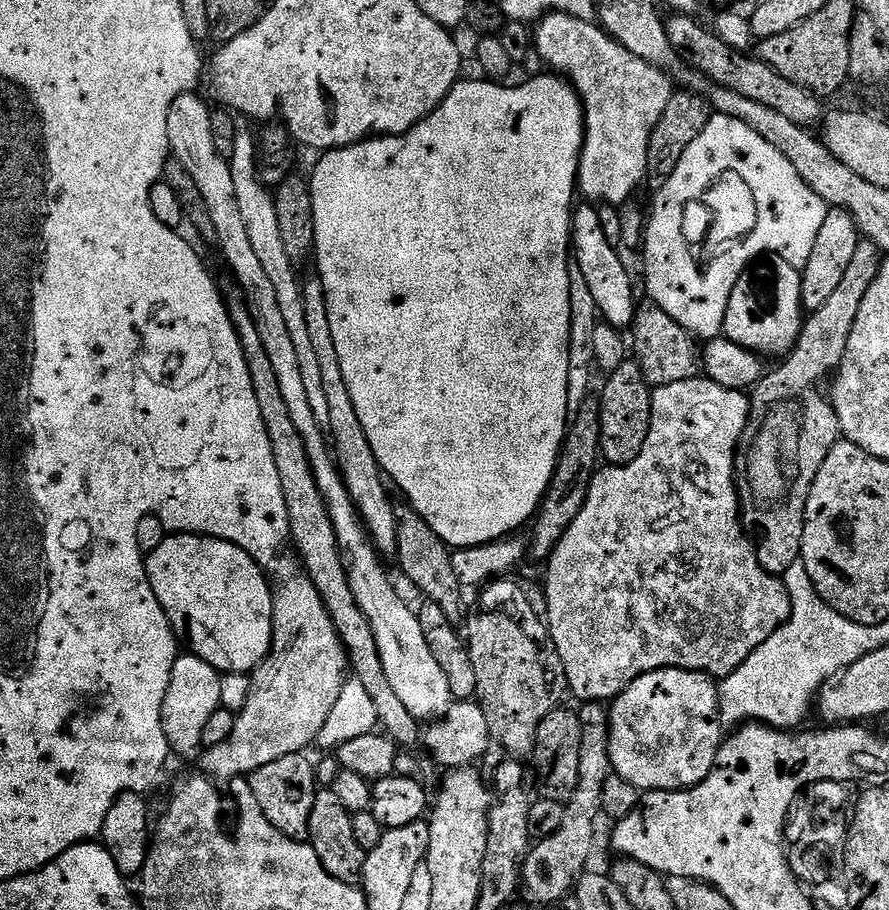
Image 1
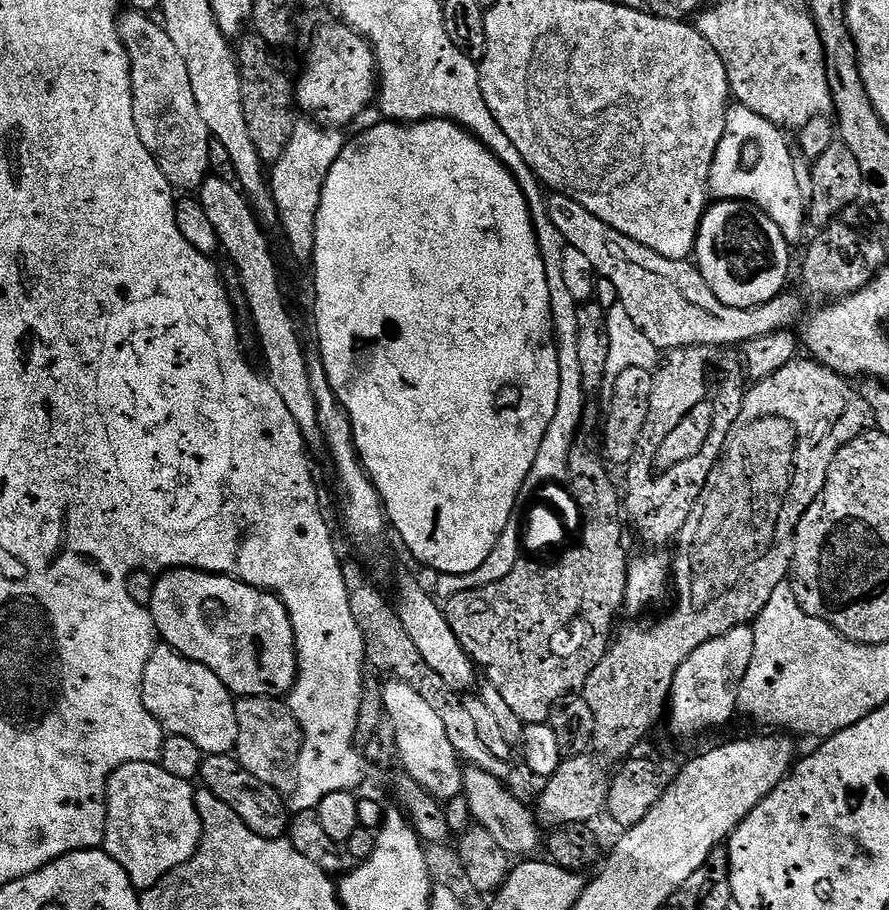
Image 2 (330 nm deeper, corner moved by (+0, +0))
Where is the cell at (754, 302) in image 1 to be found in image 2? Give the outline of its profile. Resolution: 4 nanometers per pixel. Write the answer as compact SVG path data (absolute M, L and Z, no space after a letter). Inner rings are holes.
M716 200L700 220L694 263L699 268L706 286L714 290L718 302L735 308L757 308L785 291L784 283L788 280L788 267L792 264L788 248L790 241L761 208L746 200Z

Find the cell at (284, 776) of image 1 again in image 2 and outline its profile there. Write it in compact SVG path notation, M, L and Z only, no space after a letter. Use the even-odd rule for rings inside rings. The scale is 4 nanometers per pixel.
M235 755L227 756L205 756L200 767L199 779L204 780L203 787L207 791L213 792L254 834L258 834L267 840L281 839L287 833L290 823L290 808L285 797L281 793L275 792L270 786L258 782L254 774L250 774L240 767L240 761Z

